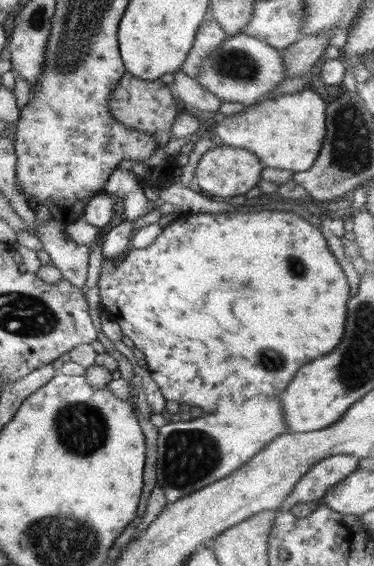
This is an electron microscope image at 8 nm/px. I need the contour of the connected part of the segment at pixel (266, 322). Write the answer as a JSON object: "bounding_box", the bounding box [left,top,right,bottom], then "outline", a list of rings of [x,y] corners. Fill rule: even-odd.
{"bounding_box":[99,210,349,416],"outline":[[[263,210],[263,212],[223,212],[223,214],[211,214],[211,213],[188,213],[188,214],[178,214],[175,221],[171,222],[169,225],[162,228],[161,234],[155,239],[153,243],[148,245],[146,248],[131,249],[125,254],[124,258],[117,260],[117,262],[110,261],[109,259],[103,259],[101,264],[101,271],[99,275],[99,294],[102,312],[105,313],[111,320],[115,320],[117,324],[121,327],[122,333],[128,336],[134,342],[134,346],[137,347],[145,355],[145,360],[147,360],[147,369],[152,376],[152,380],[155,380],[155,384],[159,387],[162,392],[165,401],[175,401],[179,404],[185,403],[193,407],[199,407],[202,409],[201,416],[207,416],[207,414],[235,414],[237,410],[241,410],[251,398],[255,398],[257,394],[269,394],[273,398],[277,399],[281,396],[279,392],[283,392],[287,388],[287,384],[291,382],[291,378],[295,376],[295,372],[307,364],[309,360],[313,358],[319,358],[327,352],[331,352],[343,338],[343,322],[345,322],[345,312],[347,312],[347,300],[349,300],[349,283],[347,283],[347,277],[341,269],[337,259],[329,249],[326,243],[327,233],[320,228],[315,227],[313,224],[309,223],[305,218],[301,217],[293,211],[283,211],[281,210]]]}

